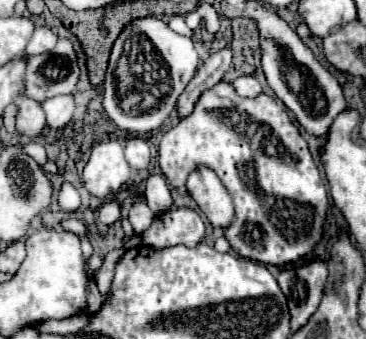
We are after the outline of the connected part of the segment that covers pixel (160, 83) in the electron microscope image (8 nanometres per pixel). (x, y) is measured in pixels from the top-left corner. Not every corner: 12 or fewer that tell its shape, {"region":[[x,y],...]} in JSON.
{"region":[[163,20],[115,40],[103,110],[153,132],[197,72],[197,50]]}

